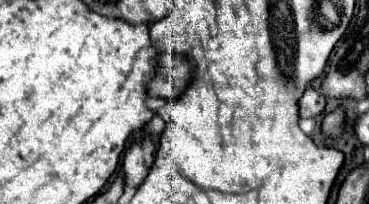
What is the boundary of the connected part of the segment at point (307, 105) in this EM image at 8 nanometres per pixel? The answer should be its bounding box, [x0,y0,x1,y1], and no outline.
[299,89,325,119]

